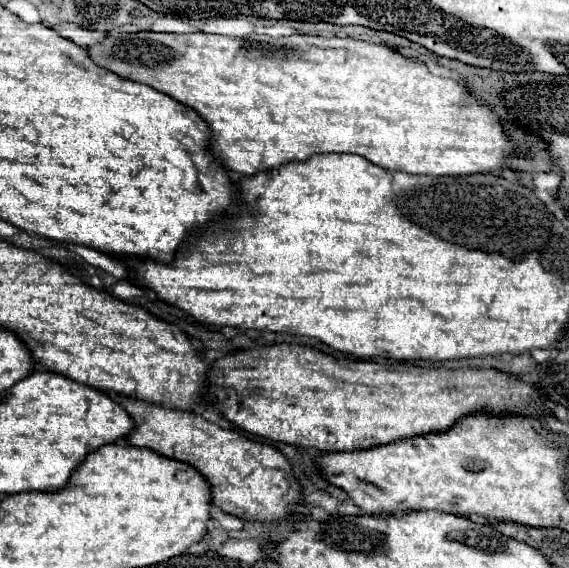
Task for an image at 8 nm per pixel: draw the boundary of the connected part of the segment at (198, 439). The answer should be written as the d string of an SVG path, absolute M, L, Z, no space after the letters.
M116 397L116 403L134 419L134 431L126 435L126 441L192 465L208 481L212 503L224 513L252 521L282 521L290 515L288 507L302 499L290 463L278 449L250 441L236 431L222 429L192 411L152 405L132 397Z

